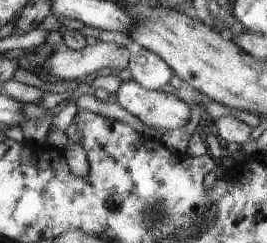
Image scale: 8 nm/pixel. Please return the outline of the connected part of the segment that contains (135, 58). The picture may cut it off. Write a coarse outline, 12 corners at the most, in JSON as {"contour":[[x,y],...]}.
{"contour":[[137,44],[128,67],[137,84],[154,91],[175,74],[163,58]]}

